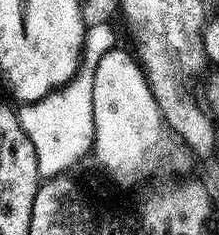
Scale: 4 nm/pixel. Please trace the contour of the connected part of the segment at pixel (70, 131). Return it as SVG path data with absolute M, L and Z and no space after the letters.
M79 73L76 74L75 78L71 80L66 86L56 89L46 95L44 99L39 99L36 103L25 103L18 108L19 120L21 121L21 129L25 129L25 133L29 137L29 141L33 141L33 153L37 153L37 169L39 170L40 176L44 180L57 179L68 174L67 171L70 167L75 167L83 158L92 154L95 146L95 118L93 117L93 74L91 73Z

